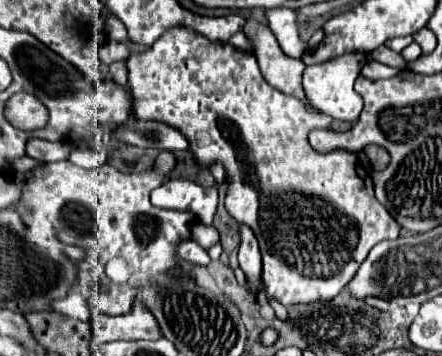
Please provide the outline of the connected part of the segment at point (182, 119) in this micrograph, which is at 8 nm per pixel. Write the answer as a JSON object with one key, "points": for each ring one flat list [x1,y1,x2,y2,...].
{"points":[[175,26,173,30,167,30,159,42,155,42,149,50,139,52,139,54,131,54,127,60,127,68,129,68,129,86,133,88,133,96,135,96,135,114,137,118,149,118,149,120,163,120,171,126,177,126,189,140,191,144,191,152,195,154,195,158,203,164,209,166,213,160,223,162,225,172,229,174,229,190,227,190,227,198,225,198,225,208,229,210,229,214,239,222,249,226,259,240,259,248,261,248,261,256,263,256,263,280,265,280,265,292,267,298,275,298,279,300,283,306,291,306,291,304,311,304,311,302,319,302,319,300,331,300,335,298,343,286,353,278,353,274,357,272,357,268,361,266,361,262,367,258,369,250,381,242,381,240,395,240,399,238,401,226,393,220,393,216,385,210,385,206,381,206,375,198,373,192,373,182,371,176,367,174,365,166,361,164,359,156,347,150,333,150,329,154,319,154,317,150,313,150,307,142,307,134,313,128,327,128,331,118,325,114,309,114,301,102,297,102,297,98,287,96,283,92,279,92,277,88,269,86,261,72,254,54,249,52,241,52,233,46,229,46,227,42,211,42,209,38,205,38,203,34,193,34,193,30,185,30,183,26]]}

